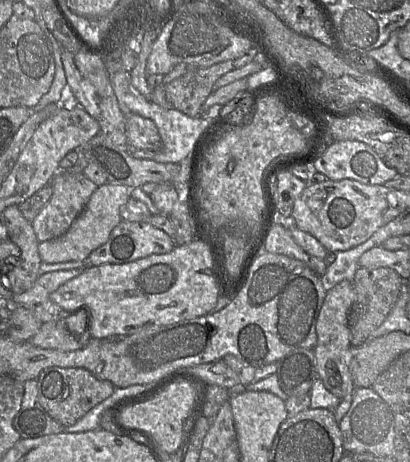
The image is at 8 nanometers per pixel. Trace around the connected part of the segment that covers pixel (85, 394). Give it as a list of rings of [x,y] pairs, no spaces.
[[[49,367],[36,380],[40,404],[51,418],[64,427],[74,425],[115,390],[114,384],[109,380],[99,380],[90,371],[80,367]]]

